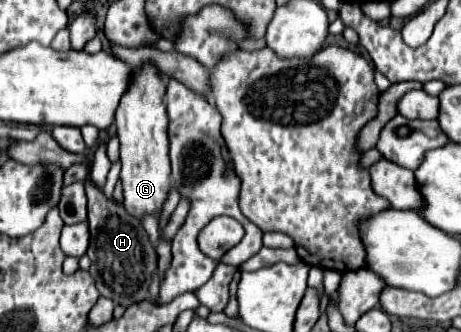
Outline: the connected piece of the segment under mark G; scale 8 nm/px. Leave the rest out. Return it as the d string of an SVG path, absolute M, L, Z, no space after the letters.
M154 66L136 70L128 92L116 110L116 126L120 140L120 180L124 188L124 208L142 220L146 214L160 216L170 194L170 158L168 158L168 114L164 104L166 80Z

